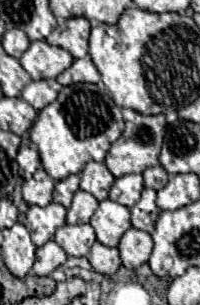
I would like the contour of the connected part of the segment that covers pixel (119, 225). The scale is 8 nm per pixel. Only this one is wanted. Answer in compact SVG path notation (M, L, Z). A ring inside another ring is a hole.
M113 200L99 202L99 208L91 216L91 226L97 234L97 240L105 246L117 246L125 230L131 228L129 210Z

